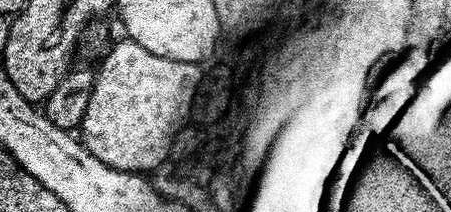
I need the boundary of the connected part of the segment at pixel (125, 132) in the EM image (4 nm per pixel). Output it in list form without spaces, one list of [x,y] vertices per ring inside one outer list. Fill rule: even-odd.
[[[122,40],[117,42],[109,50],[109,55],[101,62],[101,67],[96,67],[93,85],[89,88],[89,98],[85,102],[85,108],[81,112],[81,125],[79,127],[79,141],[85,145],[87,152],[91,156],[95,156],[95,160],[103,160],[103,164],[107,164],[116,170],[128,170],[130,172],[149,172],[145,170],[153,170],[156,166],[161,166],[170,157],[169,149],[171,148],[172,138],[175,136],[178,127],[186,121],[185,118],[189,114],[189,105],[194,105],[195,94],[193,92],[197,88],[197,84],[201,80],[202,67],[196,62],[184,62],[183,60],[167,60],[167,56],[155,56],[155,52],[147,52],[147,48],[139,48],[139,44]]]

